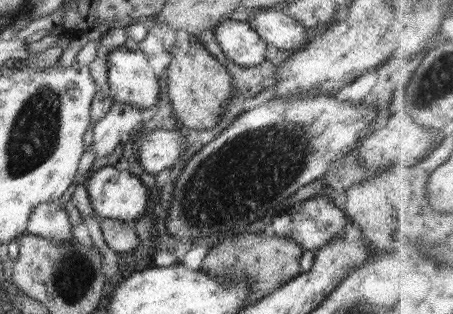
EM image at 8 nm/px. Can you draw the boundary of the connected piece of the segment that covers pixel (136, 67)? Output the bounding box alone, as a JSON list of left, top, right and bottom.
[107,48,161,110]

